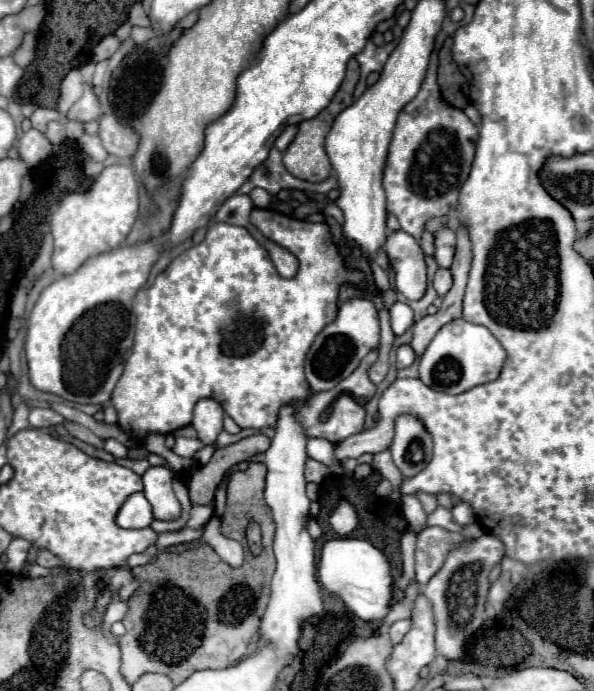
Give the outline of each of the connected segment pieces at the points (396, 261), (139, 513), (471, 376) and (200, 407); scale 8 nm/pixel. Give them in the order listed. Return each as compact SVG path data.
M396 230L388 234L384 250L394 270L396 290L408 300L420 300L426 290L426 264L418 242L404 230Z
M132 494L120 508L116 516L116 524L120 528L148 528L150 522L154 520L150 504L146 502L144 494Z
M458 318L442 326L442 330L438 330L438 334L432 338L428 352L422 354L420 380L434 390L446 394L462 394L478 384L496 380L502 372L502 366L506 364L506 358L506 350L486 326Z
M204 398L196 404L192 426L196 428L202 444L214 444L216 442L216 438L222 430L222 418L224 418L224 410L216 400Z

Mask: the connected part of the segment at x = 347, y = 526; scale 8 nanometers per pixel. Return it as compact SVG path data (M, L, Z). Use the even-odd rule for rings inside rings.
M346 500L338 502L336 510L330 514L330 526L338 536L342 536L342 538L350 536L354 532L354 528L358 526L358 514L356 514L354 506Z

